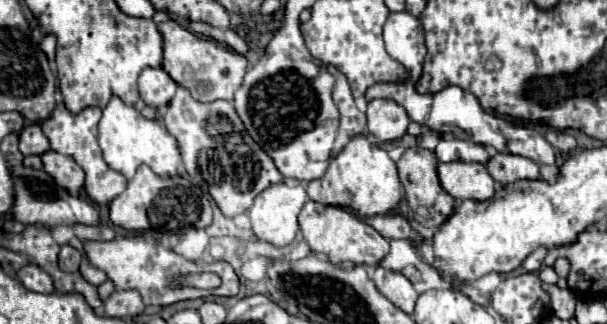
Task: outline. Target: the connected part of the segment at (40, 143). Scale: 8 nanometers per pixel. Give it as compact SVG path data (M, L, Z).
M30 124L20 132L20 152L24 156L34 156L34 154L40 156L48 150L50 150L50 142L38 124Z

